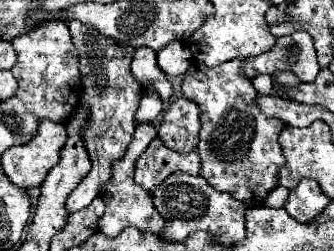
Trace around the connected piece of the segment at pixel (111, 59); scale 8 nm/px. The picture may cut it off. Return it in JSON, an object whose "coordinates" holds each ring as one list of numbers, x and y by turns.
{"coordinates":[[76,19,68,21,68,29,72,33,72,43,76,45,80,55,80,73,84,89,82,105,90,109,86,127,82,127,82,139,92,161,90,173,66,200,66,211,71,214,92,203,92,199,98,195,98,189,110,179,110,165,126,153,126,147,132,141,136,127,134,115,142,99,142,85,138,85,138,81,134,81,130,73,130,63,136,53,134,47,122,45,120,41,114,41,110,37,102,37,92,25,82,25,82,21]]}

